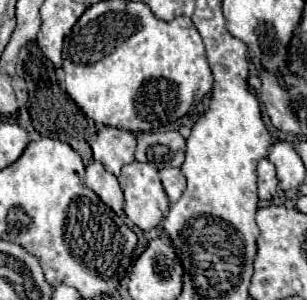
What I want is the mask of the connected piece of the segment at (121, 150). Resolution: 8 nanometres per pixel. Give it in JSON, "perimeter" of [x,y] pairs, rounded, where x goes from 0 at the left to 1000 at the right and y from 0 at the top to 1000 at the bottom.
{"perimeter":[[[342,420],[316,440],[303,480],[303,527],[329,540],[355,573],[381,580],[401,547],[433,540],[440,507],[440,447],[420,433],[388,433]]]}

